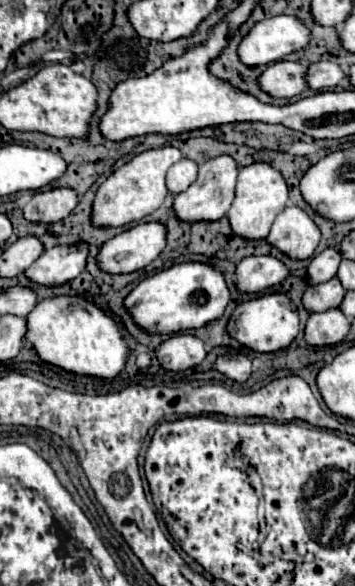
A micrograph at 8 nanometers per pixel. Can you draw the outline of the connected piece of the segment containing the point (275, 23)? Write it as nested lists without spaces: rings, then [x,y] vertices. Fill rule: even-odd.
[[[271,16],[257,22],[239,42],[237,56],[247,66],[271,64],[301,50],[309,42],[309,30],[295,16]]]

